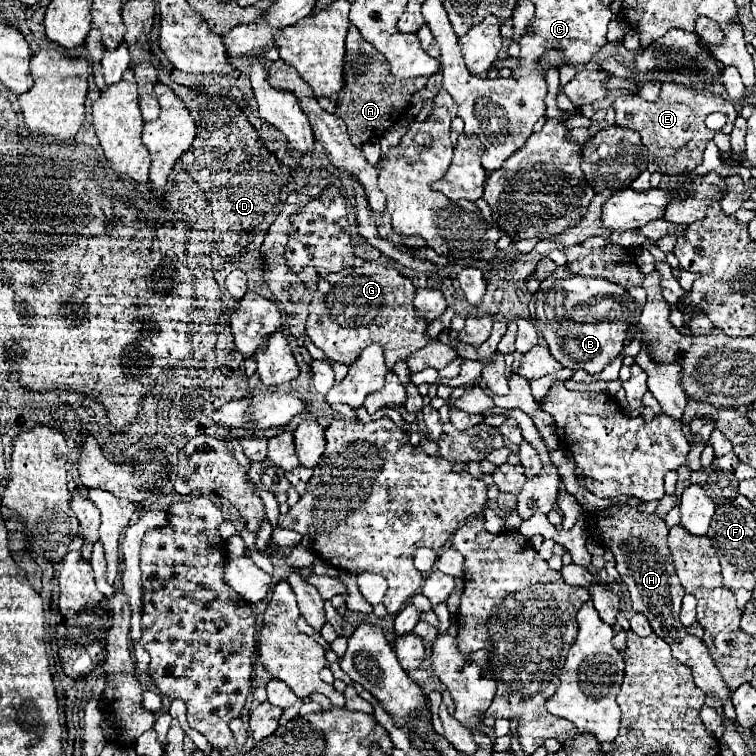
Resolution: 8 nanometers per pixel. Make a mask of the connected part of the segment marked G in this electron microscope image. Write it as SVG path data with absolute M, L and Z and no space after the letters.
M364 262L364 268L346 268L342 272L324 276L320 278L318 288L314 292L314 300L308 306L310 310L306 320L308 340L316 344L330 360L342 362L342 364L352 364L368 344L378 342L384 346L386 362L388 362L388 368L392 370L396 360L406 360L412 352L428 344L428 336L424 334L428 324L424 320L418 320L414 312L414 306L412 306L414 294L416 294L416 288L412 286L408 278L404 278L398 270L384 268L376 262Z

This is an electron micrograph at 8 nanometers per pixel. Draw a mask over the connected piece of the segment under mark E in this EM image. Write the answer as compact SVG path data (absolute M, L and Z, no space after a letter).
M664 82L660 96L654 102L648 102L636 94L624 94L614 100L616 110L616 124L632 128L640 132L644 146L648 148L648 170L660 172L666 176L680 174L680 172L692 172L698 164L702 164L702 152L706 148L706 142L714 138L714 132L704 126L704 118L712 112L724 112L728 116L726 126L722 128L724 134L730 134L736 120L734 104L724 100L722 96L716 96L708 90L690 90L682 84Z

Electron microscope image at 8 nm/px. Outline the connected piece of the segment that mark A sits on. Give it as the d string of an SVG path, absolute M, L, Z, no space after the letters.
M350 26L350 34L346 38L346 64L344 64L344 88L338 94L328 98L320 98L320 108L336 114L348 126L348 136L354 146L362 146L368 140L380 138L390 126L396 124L400 114L408 108L410 98L426 86L428 78L408 78L406 84L398 82L392 72L388 60L376 52L372 44L368 44L360 32Z

